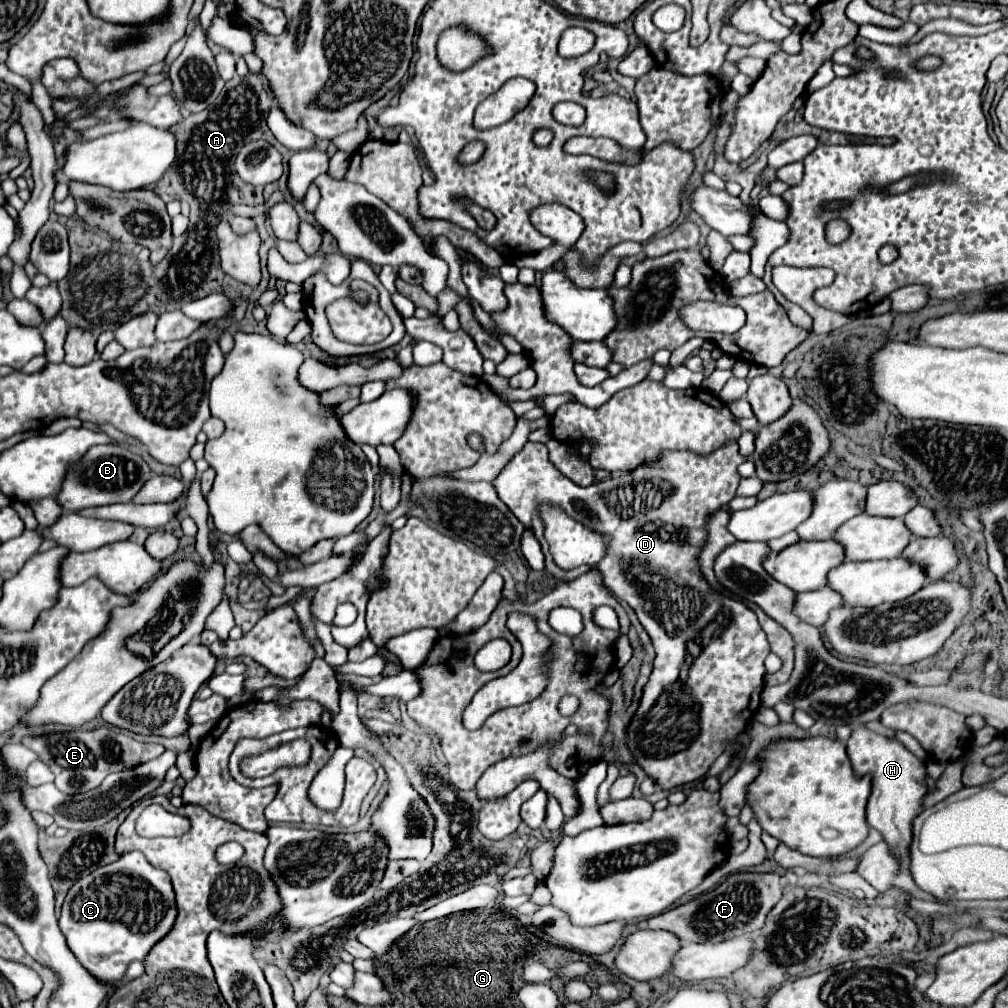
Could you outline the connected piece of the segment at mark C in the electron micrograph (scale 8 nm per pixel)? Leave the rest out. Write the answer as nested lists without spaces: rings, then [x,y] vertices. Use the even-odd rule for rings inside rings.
[[[132,851],[122,855],[118,861],[100,867],[98,871],[78,879],[66,895],[58,925],[66,937],[70,951],[94,977],[112,985],[120,985],[128,963],[146,957],[150,947],[162,935],[166,935],[166,931],[170,931],[174,923],[174,915],[176,915],[176,901],[174,901],[174,891],[168,873],[152,867],[142,853]]]

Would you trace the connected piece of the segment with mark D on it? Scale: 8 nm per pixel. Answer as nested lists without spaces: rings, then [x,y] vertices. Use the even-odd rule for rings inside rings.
[[[526,443],[524,449],[494,479],[494,487],[500,499],[518,517],[518,521],[534,533],[534,537],[542,545],[546,571],[558,575],[560,579],[576,579],[586,573],[588,567],[576,567],[574,571],[558,569],[542,533],[542,521],[536,513],[538,503],[560,503],[568,515],[572,515],[586,527],[594,527],[596,531],[612,535],[608,553],[598,563],[598,569],[604,575],[604,583],[614,591],[614,595],[618,599],[624,599],[634,609],[656,651],[654,671],[644,687],[640,705],[630,725],[626,727],[626,747],[632,753],[634,761],[642,767],[642,771],[652,777],[664,791],[700,779],[714,763],[714,759],[724,751],[726,743],[732,741],[748,725],[750,717],[760,707],[760,691],[764,685],[762,679],[766,673],[764,659],[770,653],[766,633],[762,631],[754,611],[750,611],[744,603],[722,597],[714,593],[704,579],[700,581],[702,575],[698,573],[698,567],[694,563],[694,555],[698,555],[698,543],[702,543],[702,523],[706,523],[706,511],[716,511],[720,505],[728,503],[734,497],[740,481],[736,467],[742,461],[744,457],[738,455],[736,443],[728,443],[708,457],[692,455],[688,451],[670,451],[662,455],[658,463],[638,467],[638,471],[624,473],[618,479],[580,487],[552,465],[544,443]]]

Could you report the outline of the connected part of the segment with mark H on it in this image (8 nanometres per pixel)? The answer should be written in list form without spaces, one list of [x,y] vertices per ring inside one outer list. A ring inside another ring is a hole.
[[[862,725],[854,727],[850,739],[846,741],[846,749],[852,761],[854,775],[872,777],[872,793],[866,805],[868,823],[884,835],[884,841],[896,855],[908,859],[908,847],[912,841],[912,819],[922,811],[922,799],[928,793],[924,783],[924,761],[916,759],[900,741],[890,741],[878,733],[864,729]]]

